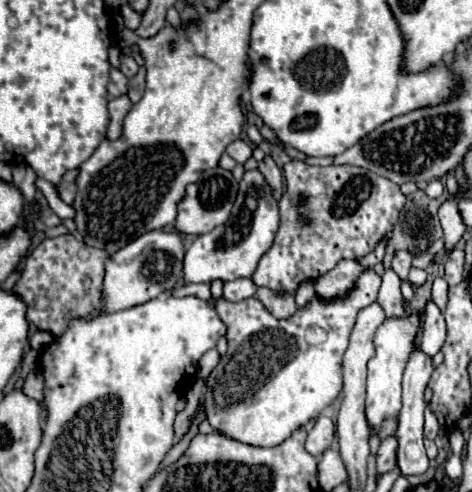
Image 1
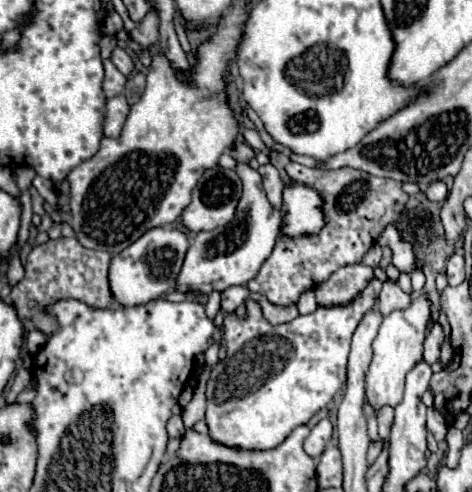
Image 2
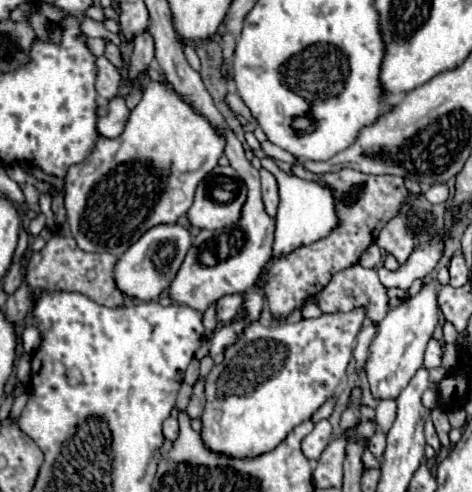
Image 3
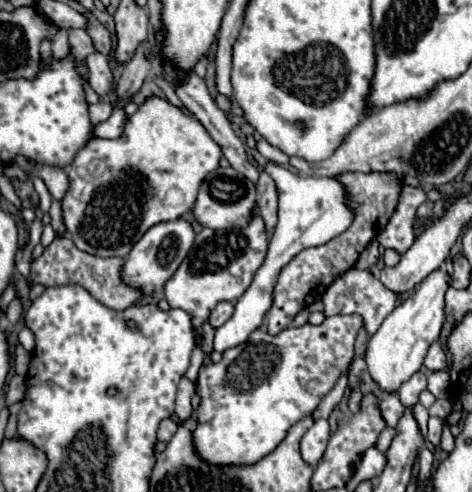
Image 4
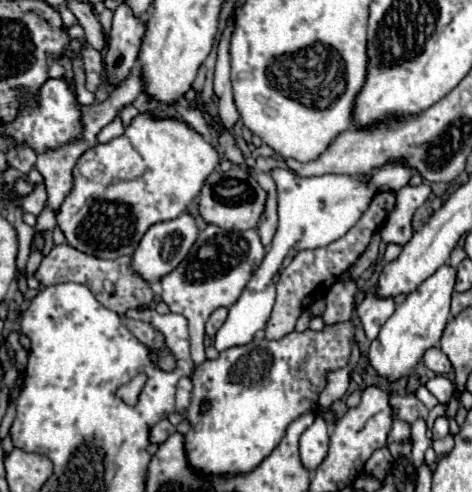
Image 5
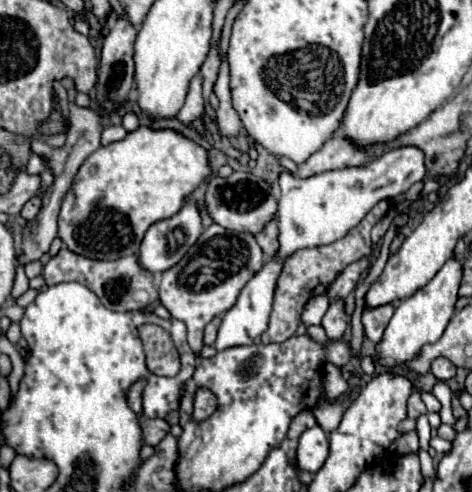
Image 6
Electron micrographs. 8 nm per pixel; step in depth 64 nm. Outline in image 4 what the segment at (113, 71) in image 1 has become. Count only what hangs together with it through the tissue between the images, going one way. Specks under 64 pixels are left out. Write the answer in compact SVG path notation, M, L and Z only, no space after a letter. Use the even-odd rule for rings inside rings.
M92 52L86 58L86 66L90 72L90 86L96 94L106 96L112 92L112 68L104 54Z

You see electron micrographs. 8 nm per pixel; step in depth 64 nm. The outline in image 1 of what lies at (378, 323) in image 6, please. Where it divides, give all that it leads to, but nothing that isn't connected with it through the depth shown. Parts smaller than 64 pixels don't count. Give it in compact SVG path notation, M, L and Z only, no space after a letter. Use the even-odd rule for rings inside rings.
M342 260L332 272L328 272L328 276L320 276L320 280L314 280L314 290L322 300L344 298L352 292L364 270L366 268L356 260Z

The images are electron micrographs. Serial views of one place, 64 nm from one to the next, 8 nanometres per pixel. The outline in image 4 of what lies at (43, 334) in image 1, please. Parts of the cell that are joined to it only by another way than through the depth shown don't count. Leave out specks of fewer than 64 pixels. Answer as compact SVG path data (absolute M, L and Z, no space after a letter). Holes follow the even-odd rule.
M27 327L23 328L18 334L18 341L28 352L34 350L35 338L32 331Z

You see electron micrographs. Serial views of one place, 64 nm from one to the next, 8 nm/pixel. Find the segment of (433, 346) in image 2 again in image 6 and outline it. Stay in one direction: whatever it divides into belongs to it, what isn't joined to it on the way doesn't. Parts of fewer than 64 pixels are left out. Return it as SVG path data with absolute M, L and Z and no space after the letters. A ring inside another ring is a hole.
M436 358L432 362L432 374L436 376L436 380L446 382L446 380L452 380L456 376L456 366L446 358Z

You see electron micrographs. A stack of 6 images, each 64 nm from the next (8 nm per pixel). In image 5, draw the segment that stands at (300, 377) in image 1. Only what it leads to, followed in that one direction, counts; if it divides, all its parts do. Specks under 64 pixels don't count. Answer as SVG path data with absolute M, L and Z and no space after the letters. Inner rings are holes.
M352 322L326 326L322 332L290 332L284 340L264 340L262 344L250 342L248 346L234 346L216 360L204 360L192 374L192 398L186 410L190 430L184 436L186 460L198 474L212 476L238 476L252 472L284 438L288 424L300 414L312 412L318 406L318 394L326 386L326 372L344 368L350 360L352 348ZM202 400L210 402L210 410L200 414Z

